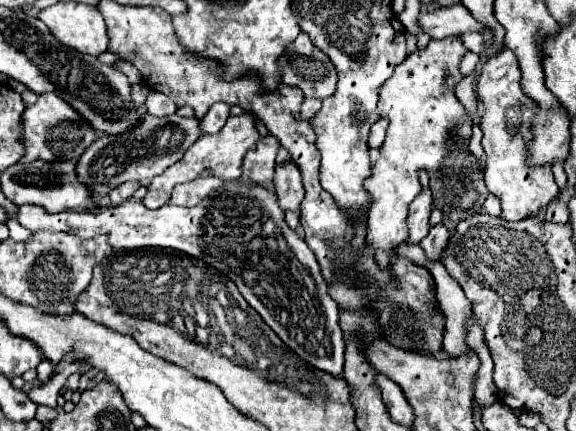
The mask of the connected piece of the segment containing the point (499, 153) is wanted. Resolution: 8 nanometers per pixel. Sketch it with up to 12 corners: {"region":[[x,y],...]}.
{"region":[[516,55],[484,63],[476,93],[500,217],[538,215],[560,191],[552,165],[528,165],[538,105]]}

